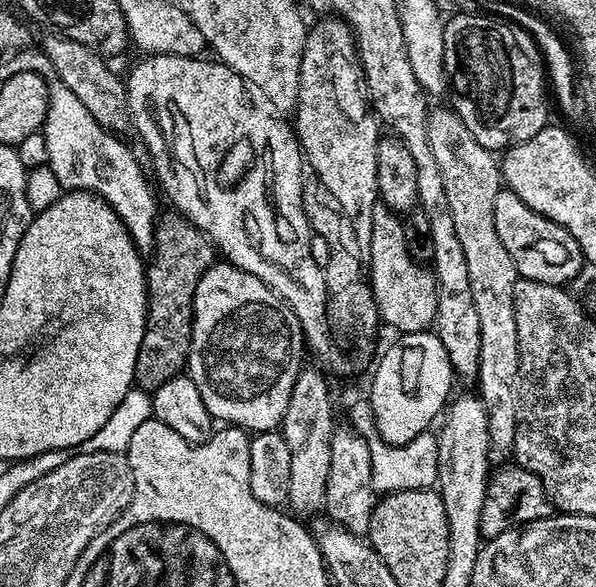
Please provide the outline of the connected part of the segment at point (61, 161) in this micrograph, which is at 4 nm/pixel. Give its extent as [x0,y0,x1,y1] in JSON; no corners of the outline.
[42,80,147,191]

